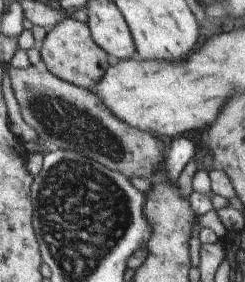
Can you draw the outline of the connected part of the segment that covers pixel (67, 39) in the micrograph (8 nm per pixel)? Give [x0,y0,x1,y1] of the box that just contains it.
[40,17,109,91]

